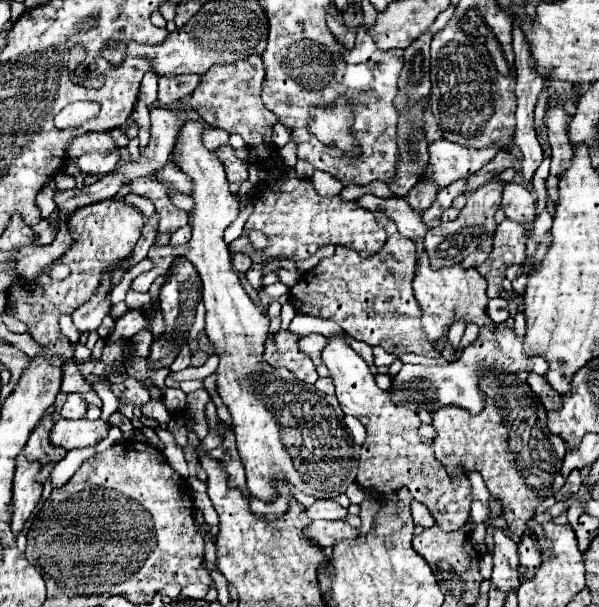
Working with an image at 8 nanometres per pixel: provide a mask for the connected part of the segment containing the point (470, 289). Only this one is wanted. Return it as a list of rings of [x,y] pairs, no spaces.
[[[426,252],[422,254],[418,262],[418,274],[414,278],[414,296],[422,308],[422,326],[428,334],[430,342],[440,342],[440,338],[448,332],[448,328],[456,320],[474,322],[478,326],[490,326],[494,328],[494,322],[486,314],[488,296],[486,296],[486,280],[478,274],[476,268],[464,270],[460,264],[444,268],[444,270],[432,270],[426,258]]]

